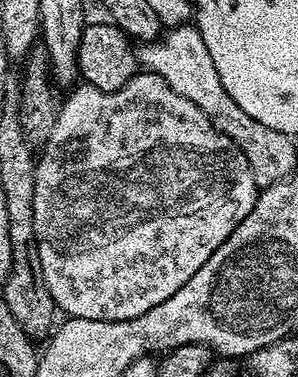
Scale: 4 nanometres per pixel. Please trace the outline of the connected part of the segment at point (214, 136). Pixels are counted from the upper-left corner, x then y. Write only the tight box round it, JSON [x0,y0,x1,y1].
[34,73,258,321]

